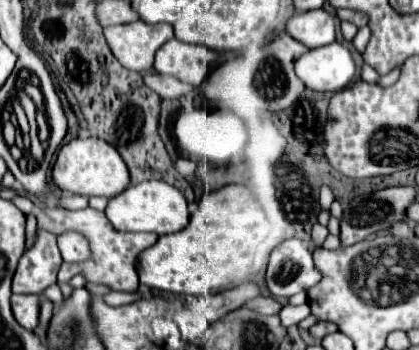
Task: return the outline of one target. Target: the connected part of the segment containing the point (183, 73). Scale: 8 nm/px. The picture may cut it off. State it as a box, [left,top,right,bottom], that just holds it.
[153,39,217,87]

